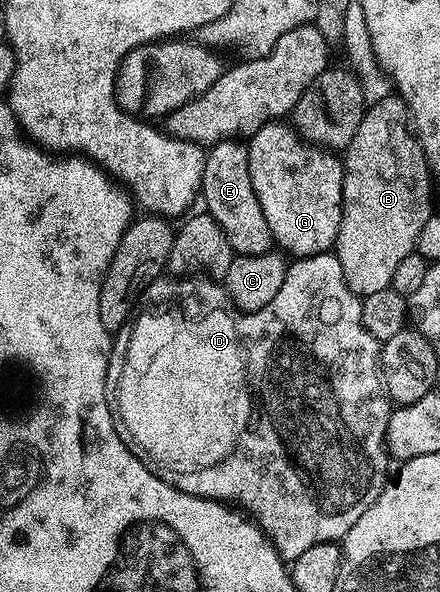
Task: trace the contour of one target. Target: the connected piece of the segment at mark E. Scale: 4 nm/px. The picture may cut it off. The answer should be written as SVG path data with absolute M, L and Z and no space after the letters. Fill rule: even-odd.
M223 140L209 147L200 191L200 202L206 205L203 206L205 213L220 224L235 255L264 254L274 246L268 220L264 220L264 208L260 208L260 200L256 200L256 192L252 188L246 148L247 143L242 140Z

